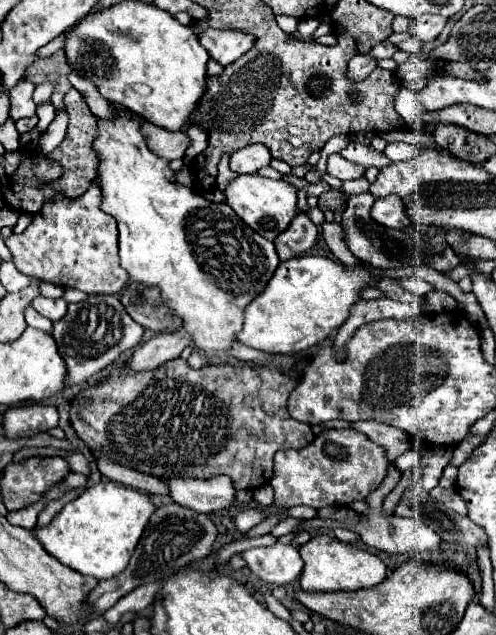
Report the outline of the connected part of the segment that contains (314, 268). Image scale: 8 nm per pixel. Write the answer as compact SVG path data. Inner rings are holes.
M297 256L293 260L281 262L275 270L273 278L267 282L263 292L255 296L255 300L249 302L249 306L243 312L243 328L237 336L237 340L249 348L267 352L267 354L301 354L317 344L321 344L331 330L337 330L349 314L349 308L359 302L359 290L373 286L379 278L367 272L363 266L347 268L343 264L335 264L329 258L323 256Z

